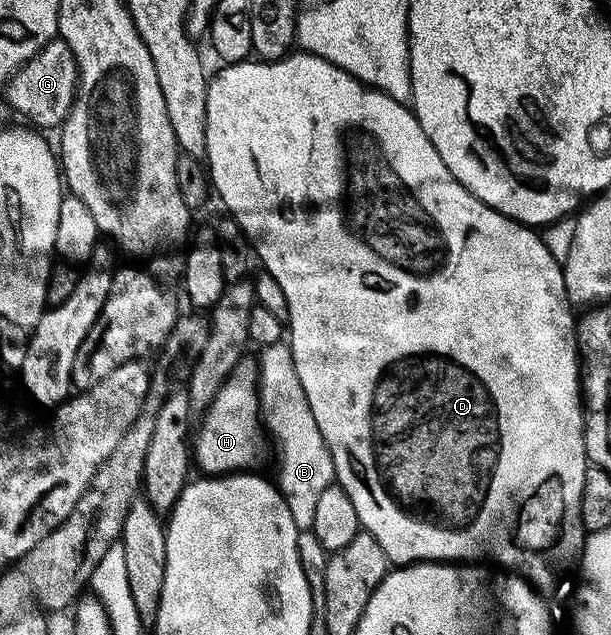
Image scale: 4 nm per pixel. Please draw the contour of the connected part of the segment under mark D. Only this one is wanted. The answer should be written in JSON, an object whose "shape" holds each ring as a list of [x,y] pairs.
{"shape":[[[292,52],[292,53],[289,53],[289,55],[288,55],[288,57],[286,57],[286,58],[280,58],[280,59],[279,59],[279,60],[278,60],[278,61],[276,61],[276,62],[266,62],[266,61],[263,61],[263,60],[245,60],[245,61],[243,61],[243,62],[234,62],[234,63],[231,63],[231,64],[228,64],[228,65],[225,65],[225,66],[224,66],[224,67],[223,67],[223,69],[224,69],[224,71],[222,71],[222,72],[221,72],[221,74],[216,74],[216,75],[215,75],[215,74],[214,74],[214,73],[213,73],[213,74],[212,74],[212,75],[211,75],[211,78],[210,78],[210,81],[209,81],[209,83],[208,83],[208,95],[207,95],[207,96],[206,96],[206,148],[205,148],[205,149],[204,149],[204,152],[205,152],[205,155],[206,155],[206,169],[207,169],[207,171],[208,171],[208,173],[209,173],[209,175],[210,175],[210,186],[211,186],[211,189],[212,189],[212,190],[213,190],[213,191],[215,191],[215,193],[216,193],[216,190],[217,190],[217,192],[218,192],[218,193],[220,193],[220,198],[221,198],[221,200],[222,200],[222,201],[224,201],[224,206],[225,206],[225,208],[226,208],[226,209],[228,209],[228,210],[225,210],[225,211],[227,211],[227,213],[228,213],[228,214],[229,214],[229,215],[230,215],[230,216],[231,216],[231,217],[232,217],[232,218],[233,218],[233,219],[234,219],[234,220],[235,220],[235,221],[236,221],[236,223],[238,223],[238,224],[239,224],[239,226],[240,226],[240,231],[241,231],[241,232],[242,232],[242,233],[244,233],[244,237],[245,237],[245,239],[247,239],[247,241],[248,241],[248,242],[249,242],[249,243],[250,243],[250,246],[251,246],[251,249],[252,249],[252,250],[253,250],[253,251],[254,251],[254,254],[255,254],[255,257],[256,257],[256,258],[257,258],[257,259],[258,259],[258,262],[259,262],[259,265],[260,265],[260,262],[261,262],[261,264],[262,264],[262,265],[264,265],[264,266],[261,266],[261,267],[263,267],[263,269],[264,269],[264,270],[265,270],[265,271],[266,271],[266,273],[267,273],[267,274],[269,274],[269,275],[270,275],[270,276],[274,276],[274,280],[278,280],[278,284],[279,284],[279,285],[281,285],[281,287],[282,287],[282,292],[286,292],[286,304],[287,304],[287,305],[288,305],[288,316],[287,316],[287,319],[286,319],[286,330],[287,330],[287,333],[288,333],[288,334],[289,334],[289,335],[290,335],[290,345],[291,345],[291,347],[292,347],[292,355],[293,355],[293,356],[294,356],[294,368],[295,368],[295,369],[296,369],[296,371],[297,371],[297,372],[298,372],[298,380],[302,380],[302,392],[306,392],[306,400],[307,400],[307,401],[308,401],[308,403],[309,403],[309,404],[310,404],[310,412],[314,412],[314,424],[318,424],[318,432],[322,432],[322,440],[326,440],[326,448],[330,448],[330,456],[331,456],[331,457],[332,457],[332,459],[333,459],[333,460],[334,460],[334,468],[335,468],[335,469],[336,469],[336,482],[337,482],[337,483],[338,483],[338,484],[339,484],[339,486],[340,486],[340,487],[342,487],[342,488],[343,488],[343,489],[344,489],[344,491],[345,491],[345,492],[346,492],[346,496],[350,496],[350,500],[351,500],[351,501],[352,501],[352,503],[353,503],[353,504],[354,504],[354,509],[356,509],[356,511],[358,511],[358,520],[359,520],[359,521],[360,521],[360,525],[361,525],[361,527],[362,527],[362,529],[363,529],[363,530],[365,530],[365,531],[366,531],[366,532],[370,532],[370,536],[374,536],[374,537],[375,537],[375,538],[376,538],[376,539],[377,539],[377,540],[378,540],[378,544],[382,544],[382,552],[386,552],[386,556],[387,556],[387,557],[388,557],[388,560],[389,560],[389,563],[392,563],[392,564],[399,564],[399,565],[400,565],[400,566],[411,566],[411,565],[412,565],[412,563],[413,563],[413,562],[451,562],[451,563],[453,563],[453,564],[472,564],[472,563],[475,563],[475,562],[476,562],[476,561],[477,561],[477,560],[484,560],[484,557],[486,557],[486,556],[487,556],[487,554],[489,554],[489,556],[490,556],[490,557],[492,557],[492,558],[493,558],[493,560],[494,560],[494,561],[496,561],[496,562],[497,562],[497,563],[496,563],[496,562],[493,562],[493,563],[495,563],[495,565],[496,565],[496,566],[497,566],[497,567],[500,567],[500,568],[503,568],[503,569],[504,569],[504,570],[505,570],[505,571],[508,571],[508,572],[515,572],[515,573],[517,573],[517,574],[519,574],[519,575],[520,575],[520,577],[522,577],[522,578],[525,578],[525,579],[526,579],[526,581],[528,581],[528,582],[531,582],[531,583],[532,583],[532,585],[533,585],[533,586],[535,586],[535,587],[536,587],[536,589],[537,589],[537,591],[540,591],[540,592],[545,592],[545,591],[544,591],[544,590],[548,590],[548,589],[550,589],[550,588],[551,588],[551,586],[552,586],[552,585],[554,585],[554,584],[555,584],[555,582],[556,582],[556,581],[558,581],[558,580],[559,580],[559,578],[560,578],[560,573],[562,573],[562,572],[563,572],[563,570],[564,570],[564,569],[566,569],[566,568],[567,568],[567,566],[568,566],[568,565],[570,565],[570,564],[571,564],[571,562],[572,562],[572,565],[573,565],[573,563],[575,563],[575,562],[576,562],[576,561],[577,561],[577,559],[579,559],[579,556],[580,556],[580,551],[581,551],[581,550],[583,550],[583,548],[584,548],[584,539],[585,539],[585,537],[586,537],[586,531],[585,531],[585,528],[584,528],[584,525],[583,525],[583,524],[582,524],[582,516],[581,516],[581,515],[580,515],[580,505],[581,505],[581,504],[582,504],[582,480],[583,480],[583,479],[584,479],[584,477],[585,477],[585,476],[586,476],[586,472],[587,472],[587,471],[588,471],[588,468],[589,468],[589,465],[590,465],[590,463],[589,463],[589,461],[588,461],[588,454],[587,454],[587,453],[586,453],[586,452],[585,452],[585,451],[584,451],[584,407],[583,407],[583,405],[582,405],[582,379],[581,379],[581,376],[580,376],[580,355],[579,355],[579,353],[578,353],[578,347],[577,347],[577,345],[576,345],[576,323],[577,323],[577,319],[576,319],[576,318],[575,318],[575,317],[574,317],[574,314],[573,314],[573,318],[572,318],[572,310],[574,310],[574,306],[573,306],[573,303],[571,303],[571,302],[569,302],[569,301],[568,301],[568,289],[567,289],[567,288],[565,288],[565,287],[564,287],[564,271],[563,271],[563,269],[562,269],[562,266],[561,266],[561,263],[559,263],[559,262],[557,262],[557,261],[556,261],[556,258],[555,258],[555,257],[554,257],[554,256],[550,256],[550,252],[549,252],[549,251],[548,251],[548,246],[547,246],[547,244],[546,244],[546,243],[544,243],[544,239],[543,239],[543,237],[541,237],[541,235],[540,235],[540,234],[539,234],[539,233],[537,233],[537,231],[536,231],[536,230],[535,230],[535,229],[533,229],[533,227],[531,227],[531,226],[524,226],[524,225],[522,225],[522,223],[520,223],[520,222],[515,222],[515,220],[514,220],[514,219],[512,219],[512,218],[507,218],[507,217],[506,217],[506,216],[505,216],[505,215],[504,215],[504,214],[499,214],[499,213],[498,213],[498,212],[497,212],[497,211],[496,211],[496,210],[492,210],[492,209],[490,209],[490,208],[489,208],[489,206],[488,206],[488,205],[487,205],[487,204],[485,204],[485,202],[483,202],[483,201],[482,201],[482,200],[478,200],[478,199],[477,199],[477,198],[475,198],[475,197],[474,197],[474,195],[472,195],[472,194],[471,194],[471,192],[469,192],[469,191],[468,191],[468,190],[467,190],[467,189],[466,189],[466,187],[464,187],[464,185],[463,185],[463,184],[462,184],[462,183],[460,183],[460,181],[459,181],[459,180],[458,180],[458,179],[456,179],[456,178],[455,178],[455,176],[454,176],[454,175],[452,175],[452,173],[451,173],[451,172],[450,172],[450,168],[446,168],[446,164],[445,164],[445,163],[444,163],[444,161],[443,161],[443,160],[442,160],[442,156],[438,156],[438,152],[437,152],[437,151],[436,151],[436,149],[435,149],[435,148],[434,148],[434,144],[430,144],[430,140],[429,140],[429,139],[428,139],[428,137],[427,137],[427,136],[426,136],[426,132],[425,132],[425,131],[424,131],[424,129],[423,129],[423,128],[422,128],[422,127],[421,127],[421,126],[420,126],[420,122],[419,122],[419,120],[417,120],[417,118],[416,118],[416,115],[415,115],[415,113],[413,113],[413,111],[412,111],[412,110],[411,110],[411,109],[409,109],[409,107],[408,107],[408,106],[407,106],[407,105],[405,105],[405,103],[403,103],[403,102],[399,102],[399,101],[398,101],[398,100],[394,100],[394,99],[393,99],[393,98],[392,98],[392,97],[390,97],[390,95],[388,95],[388,94],[384,94],[384,93],[382,93],[382,91],[381,91],[381,90],[376,90],[376,89],[374,89],[374,88],[373,88],[373,87],[372,87],[372,86],[366,86],[366,85],[364,85],[364,83],[362,83],[362,82],[360,82],[360,81],[358,81],[358,80],[357,80],[357,78],[355,78],[355,77],[354,77],[354,76],[350,76],[350,75],[349,75],[349,74],[347,74],[347,73],[346,73],[346,71],[345,71],[345,70],[343,70],[343,69],[342,69],[342,68],[338,68],[338,67],[337,67],[337,66],[335,66],[335,65],[334,65],[334,64],[330,64],[330,63],[329,63],[329,62],[327,62],[327,60],[325,60],[325,59],[324,59],[324,58],[319,58],[319,56],[318,56],[318,55],[316,55],[316,54],[309,54],[309,53],[307,53],[307,52]]]}

